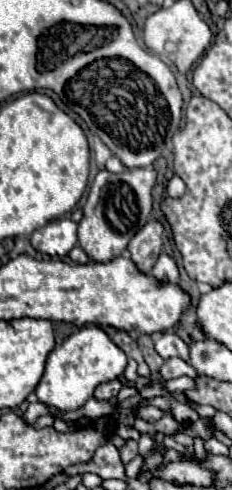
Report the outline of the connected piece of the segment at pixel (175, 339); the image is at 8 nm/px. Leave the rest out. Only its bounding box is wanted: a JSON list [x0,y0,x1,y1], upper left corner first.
[155,332,189,362]

